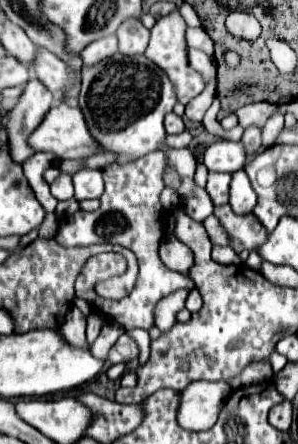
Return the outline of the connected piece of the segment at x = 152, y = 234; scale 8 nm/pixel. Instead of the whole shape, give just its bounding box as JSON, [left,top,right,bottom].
[56,152,192,330]

